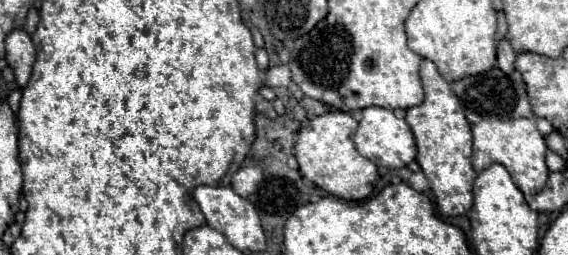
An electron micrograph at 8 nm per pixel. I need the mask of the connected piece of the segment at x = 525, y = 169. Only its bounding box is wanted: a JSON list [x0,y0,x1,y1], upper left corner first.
[450,67,548,195]

